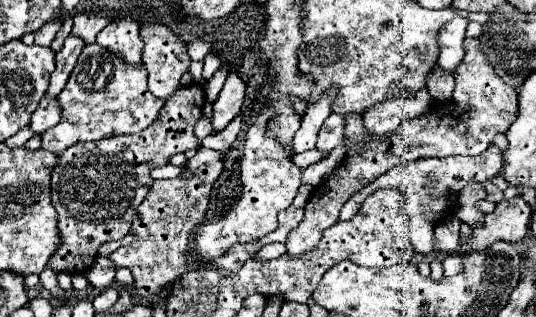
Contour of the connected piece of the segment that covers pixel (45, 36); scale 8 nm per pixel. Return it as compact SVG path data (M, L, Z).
M56 19L56 23L46 23L44 27L40 27L40 31L34 33L34 43L42 45L42 47L48 47L54 41L54 35L56 35L56 31L62 23L63 19Z

